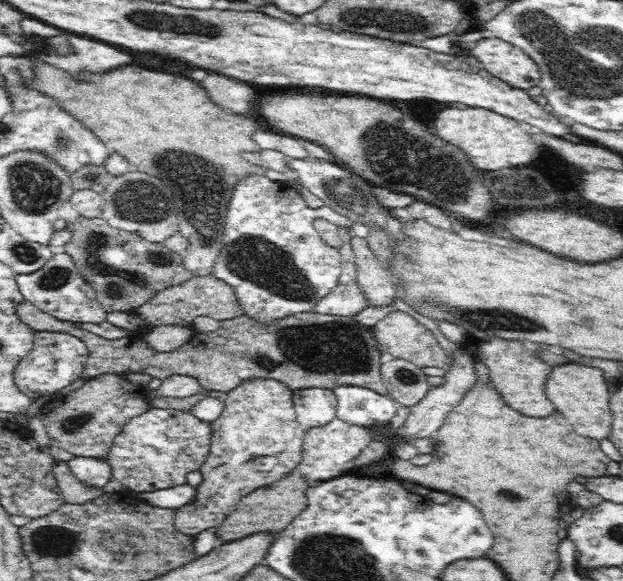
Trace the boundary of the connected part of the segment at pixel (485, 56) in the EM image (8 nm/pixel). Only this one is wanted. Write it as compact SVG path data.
M489 36L479 39L469 55L477 59L487 73L515 89L528 90L540 82L536 63L519 48L501 39Z

